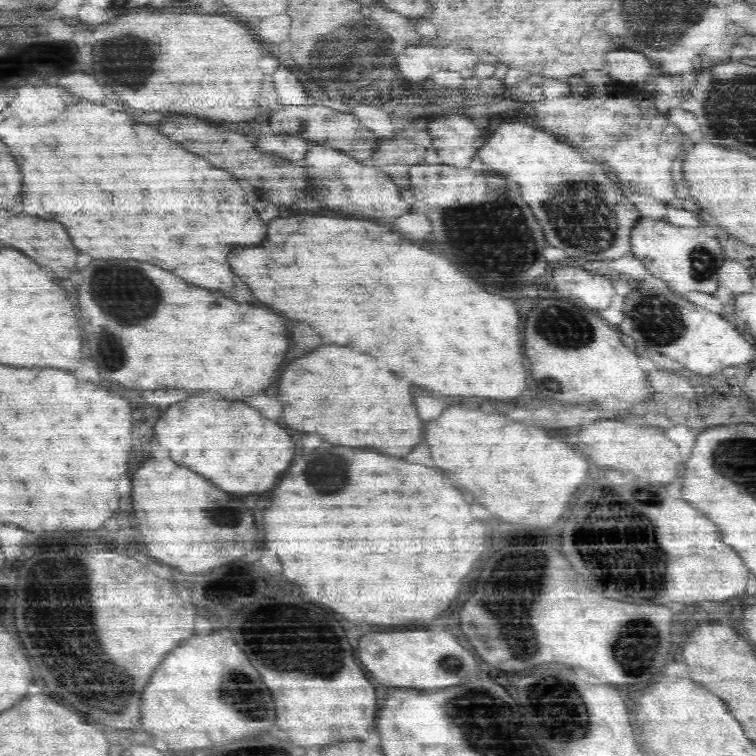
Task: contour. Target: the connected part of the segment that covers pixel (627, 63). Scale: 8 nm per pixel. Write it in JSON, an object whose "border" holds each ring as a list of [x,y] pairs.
{"border":[[[612,50],[606,54],[612,80],[618,82],[642,82],[648,78],[654,66],[642,54],[632,50]]]}

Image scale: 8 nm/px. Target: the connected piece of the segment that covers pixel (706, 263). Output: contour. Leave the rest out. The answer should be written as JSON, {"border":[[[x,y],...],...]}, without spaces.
{"border":[[[640,220],[631,234],[632,254],[642,260],[650,276],[665,282],[670,291],[680,294],[714,294],[718,290],[718,268],[727,256],[722,254],[722,247],[714,238],[704,236],[700,228],[670,226],[654,220]]]}

